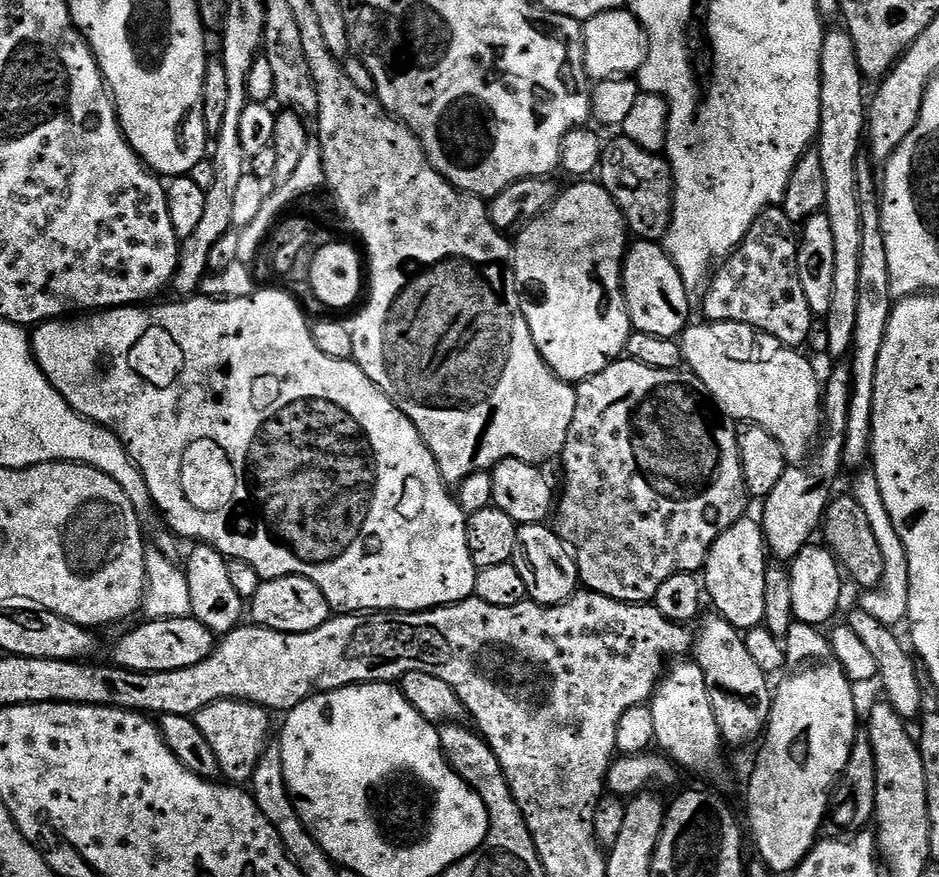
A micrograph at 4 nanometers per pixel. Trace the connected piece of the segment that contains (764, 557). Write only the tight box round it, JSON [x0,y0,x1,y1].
[702,518,770,630]

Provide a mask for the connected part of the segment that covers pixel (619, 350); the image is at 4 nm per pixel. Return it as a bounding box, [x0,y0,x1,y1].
[514,182,634,382]

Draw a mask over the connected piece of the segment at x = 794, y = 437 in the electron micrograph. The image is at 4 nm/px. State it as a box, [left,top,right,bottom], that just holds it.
[682,322,822,466]

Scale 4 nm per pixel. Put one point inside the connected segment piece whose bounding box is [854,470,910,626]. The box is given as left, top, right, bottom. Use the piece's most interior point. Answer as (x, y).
(889, 603)

